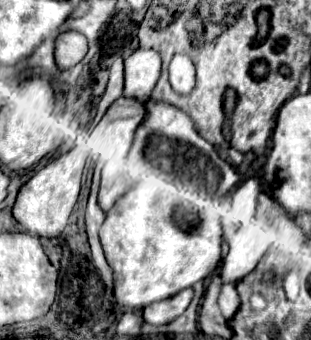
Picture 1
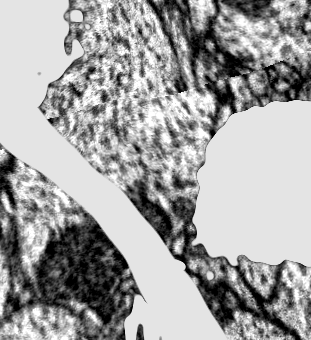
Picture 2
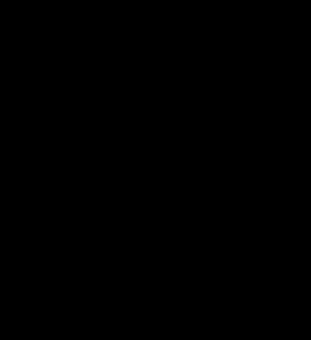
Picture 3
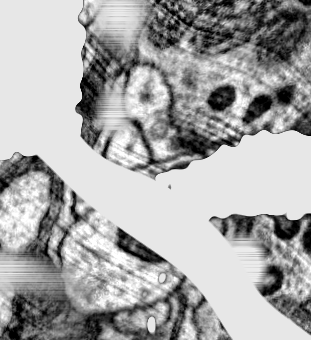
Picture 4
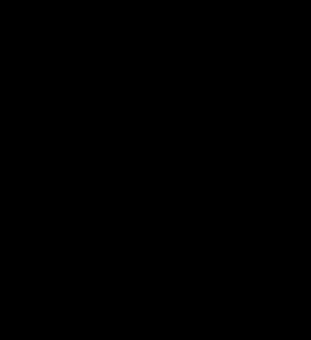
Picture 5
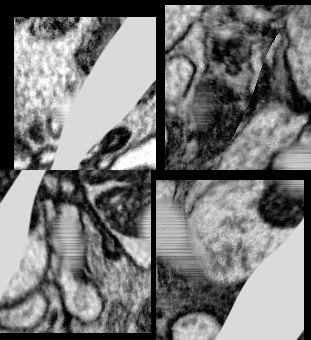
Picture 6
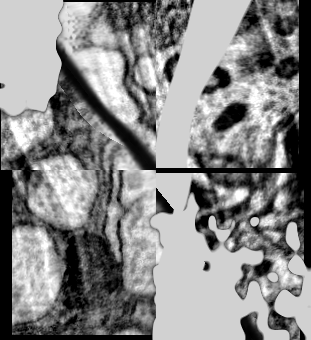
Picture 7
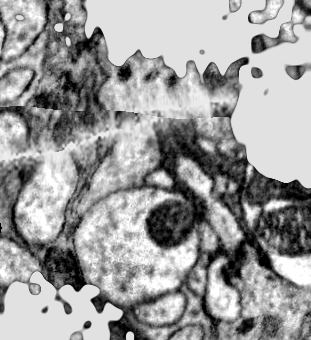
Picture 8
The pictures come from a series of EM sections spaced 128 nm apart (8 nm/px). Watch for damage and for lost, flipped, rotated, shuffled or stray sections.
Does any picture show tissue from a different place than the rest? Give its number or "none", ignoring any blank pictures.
2

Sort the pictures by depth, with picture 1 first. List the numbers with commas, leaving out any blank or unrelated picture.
1, 7, 4, 6, 8

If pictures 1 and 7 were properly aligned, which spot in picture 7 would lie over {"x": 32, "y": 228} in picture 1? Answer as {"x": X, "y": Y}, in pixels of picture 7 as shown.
{"x": 52, "y": 220}

